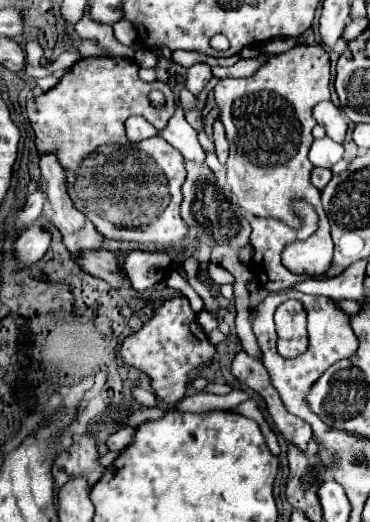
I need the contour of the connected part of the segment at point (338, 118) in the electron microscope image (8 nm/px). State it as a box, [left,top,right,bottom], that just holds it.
[313,102,347,142]

